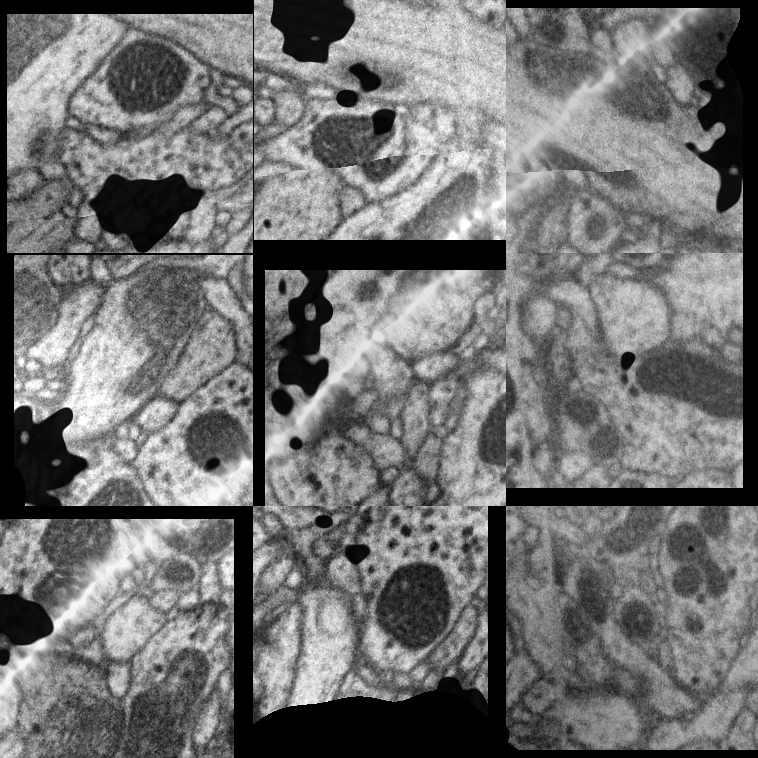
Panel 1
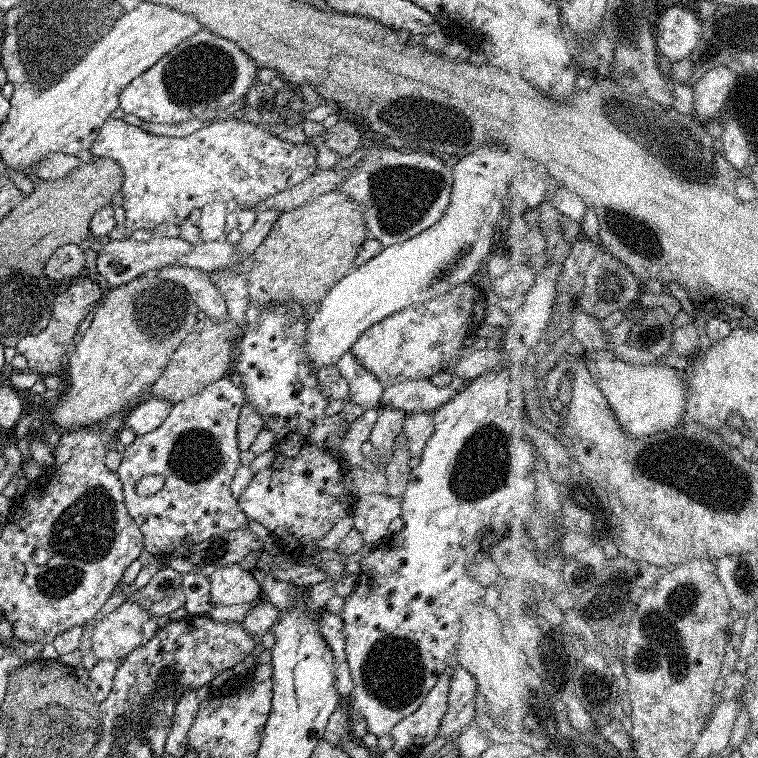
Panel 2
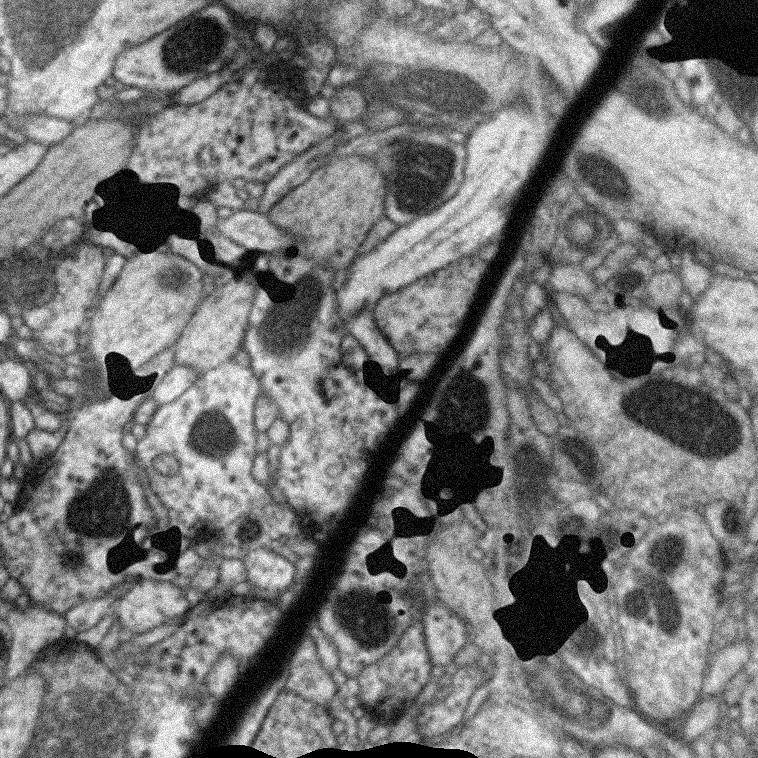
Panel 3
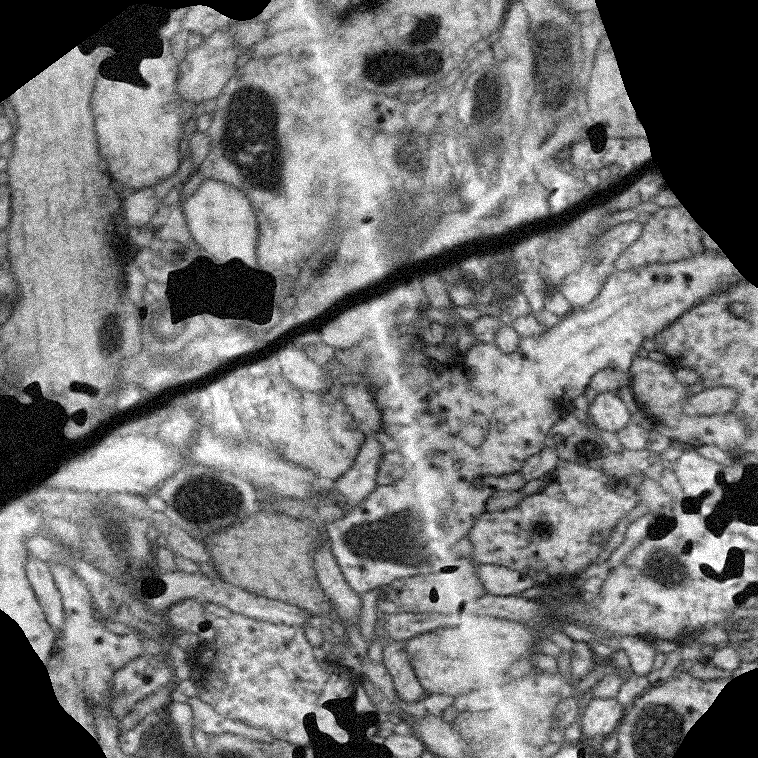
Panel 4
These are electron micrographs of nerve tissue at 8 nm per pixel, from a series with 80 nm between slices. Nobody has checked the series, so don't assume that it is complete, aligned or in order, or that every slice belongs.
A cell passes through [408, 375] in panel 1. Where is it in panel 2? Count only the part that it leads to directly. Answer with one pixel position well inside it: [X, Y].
[365, 389]

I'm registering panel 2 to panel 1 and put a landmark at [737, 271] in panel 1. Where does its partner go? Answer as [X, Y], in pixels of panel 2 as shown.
[742, 367]

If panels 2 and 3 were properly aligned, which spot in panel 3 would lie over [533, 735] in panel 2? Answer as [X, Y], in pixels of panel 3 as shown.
[521, 686]

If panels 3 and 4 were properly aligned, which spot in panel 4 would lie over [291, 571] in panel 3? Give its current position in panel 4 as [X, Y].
[602, 398]

